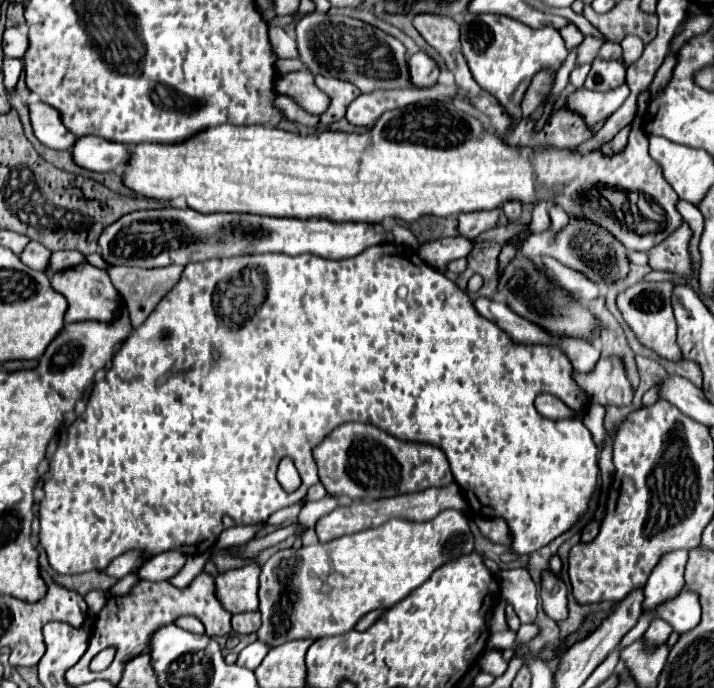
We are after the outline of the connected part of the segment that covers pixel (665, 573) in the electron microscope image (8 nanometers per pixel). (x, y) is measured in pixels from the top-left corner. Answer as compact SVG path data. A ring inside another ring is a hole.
M667 552L663 560L659 560L659 566L653 568L647 586L645 586L645 602L643 608L653 608L673 596L679 594L683 588L683 572L687 564L689 552Z

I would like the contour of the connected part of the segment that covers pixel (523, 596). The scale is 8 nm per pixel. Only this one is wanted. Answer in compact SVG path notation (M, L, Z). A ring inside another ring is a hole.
M525 566L501 570L495 578L499 582L501 596L513 604L521 624L533 622L537 618L537 586L529 570Z

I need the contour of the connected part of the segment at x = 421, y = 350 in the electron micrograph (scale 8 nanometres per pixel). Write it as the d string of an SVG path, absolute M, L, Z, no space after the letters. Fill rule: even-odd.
M379 244L347 260L325 260L313 254L287 256L269 252L187 264L179 284L167 292L167 296L155 306L155 312L151 312L151 316L131 332L121 350L113 356L113 364L105 380L95 382L85 412L71 426L61 430L57 450L49 462L49 478L43 480L45 496L39 502L39 542L47 552L51 568L59 574L105 570L113 558L129 550L143 552L147 560L167 550L179 550L189 556L203 554L215 546L217 536L225 530L225 516L229 516L233 524L255 524L267 520L279 508L287 508L303 500L307 490L319 482L317 464L313 458L315 444L321 444L321 440L341 424L363 422L381 428L399 440L433 444L441 448L471 512L485 518L507 518L507 524L513 532L515 552L531 554L577 522L577 518L587 510L587 502L597 484L597 450L587 426L581 420L547 420L539 416L533 406L537 394L551 392L567 406L583 410L589 404L589 398L573 382L571 372L573 366L567 362L567 356L555 346L535 344L533 352L533 346L511 344L507 334L503 334L493 322L485 320L475 310L473 302L463 290L459 290L447 276L425 264L409 246ZM287 454L299 454L297 470L303 480L301 486L291 494L287 494L275 478L277 466Z

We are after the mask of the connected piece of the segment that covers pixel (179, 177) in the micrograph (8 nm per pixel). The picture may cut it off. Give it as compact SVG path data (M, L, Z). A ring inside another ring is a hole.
M413 104L401 110L391 110L385 112L377 124L373 128L367 128L365 132L339 132L339 130L323 130L323 132L315 132L315 134L293 134L281 128L269 128L269 126L231 126L231 124L221 124L221 126L213 126L207 128L205 132L199 132L197 136L193 136L191 140L185 140L181 144L135 144L131 150L131 160L129 160L129 170L125 172L125 186L129 186L131 190L135 190L141 196L147 198L157 198L157 200L175 200L179 196L183 196L187 200L187 206L197 210L197 212L247 212L247 214L265 214L265 216L279 216L279 218L299 218L299 220L311 220L311 218L319 218L319 220L331 220L331 222L371 222L371 224L379 224L383 222L383 218L399 218L403 222L415 222L421 216L429 214L429 216L459 216L463 212L479 212L479 210L491 210L491 208L501 208L507 200L519 200L521 204L531 202L531 194L535 194L535 190L545 192L549 196L549 200L557 206L561 206L569 218L577 218L577 220L591 220L593 224L599 224L601 228L605 228L607 232L611 232L627 250L639 250L639 252L647 252L651 246L659 244L661 240L665 240L679 224L681 224L681 214L677 212L675 204L679 200L679 196L675 196L675 190L671 188L671 184L665 180L663 170L659 168L659 164L655 164L655 160L651 160L649 152L647 152L647 134L641 128L644 119L636 116L633 120L633 128L629 134L629 142L627 146L611 156L605 156L599 148L595 152L583 154L579 156L579 152L575 152L573 148L527 148L527 146L511 146L507 142L503 142L499 136L495 136L493 132L487 132L479 118L471 116L471 114L451 114L447 108L439 108L437 104Z

